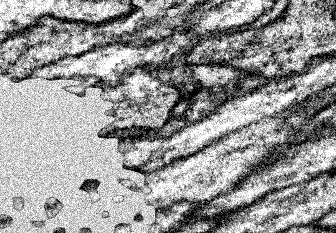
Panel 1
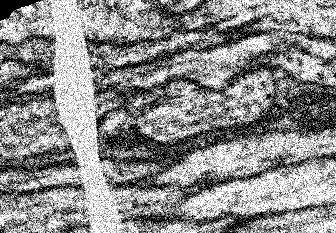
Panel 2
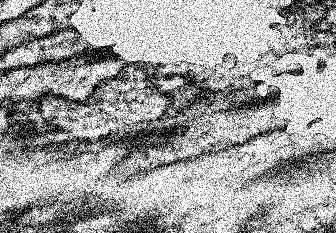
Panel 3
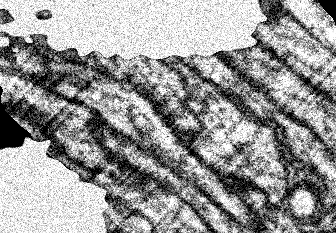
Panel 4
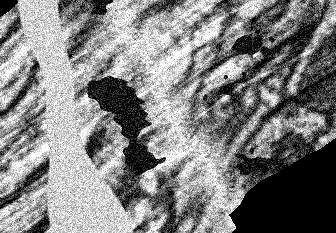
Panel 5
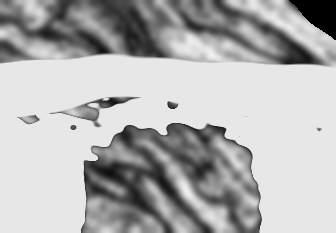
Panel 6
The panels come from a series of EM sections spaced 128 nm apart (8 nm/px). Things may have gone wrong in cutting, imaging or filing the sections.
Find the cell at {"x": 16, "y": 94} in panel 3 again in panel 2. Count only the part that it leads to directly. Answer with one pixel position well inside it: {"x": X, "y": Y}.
{"x": 213, "y": 68}

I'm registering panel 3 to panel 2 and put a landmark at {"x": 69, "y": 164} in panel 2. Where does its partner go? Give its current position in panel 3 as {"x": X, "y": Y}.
{"x": 234, "y": 98}

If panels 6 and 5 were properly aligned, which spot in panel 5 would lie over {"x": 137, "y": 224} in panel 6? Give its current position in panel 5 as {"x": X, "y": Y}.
{"x": 233, "y": 140}

